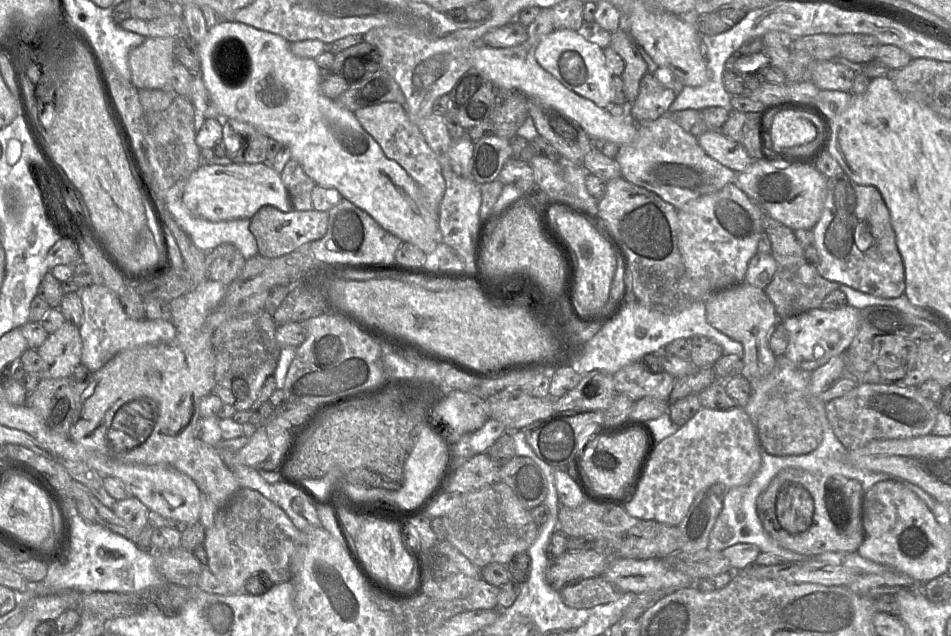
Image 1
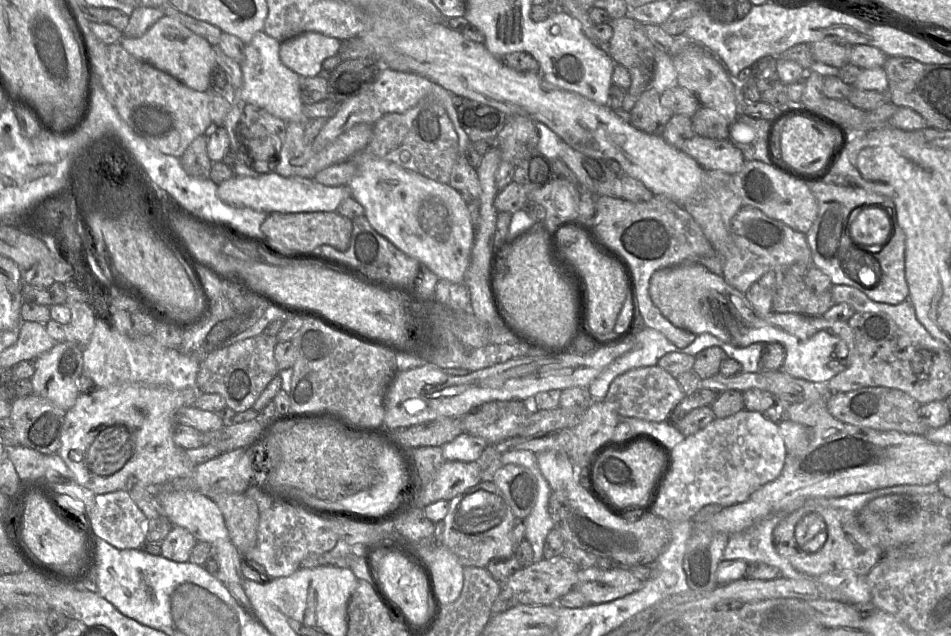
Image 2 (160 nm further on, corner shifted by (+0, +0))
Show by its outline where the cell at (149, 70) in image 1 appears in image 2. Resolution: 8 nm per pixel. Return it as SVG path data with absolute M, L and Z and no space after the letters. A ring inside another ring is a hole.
M164 16L141 37L123 37L121 44L134 57L168 73L189 88L199 92L210 89L211 72L218 66L213 47L208 40L188 29L175 17Z

